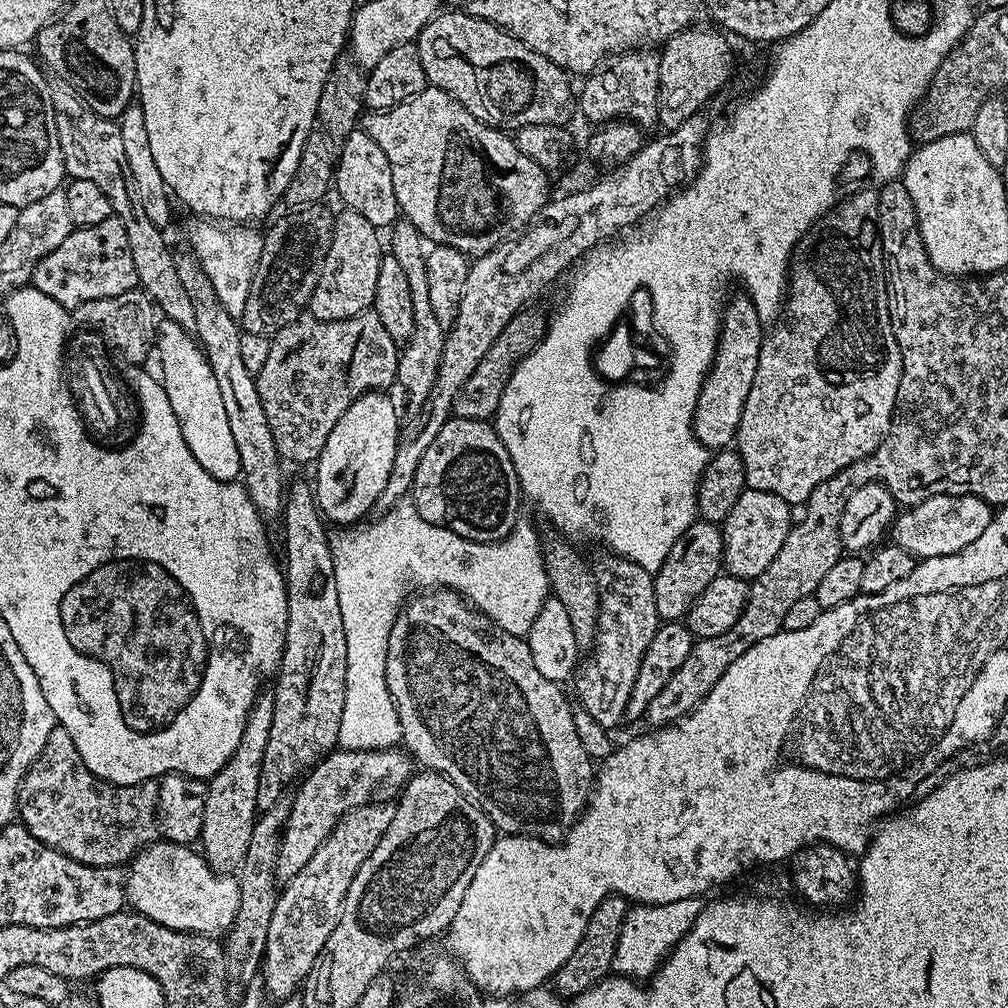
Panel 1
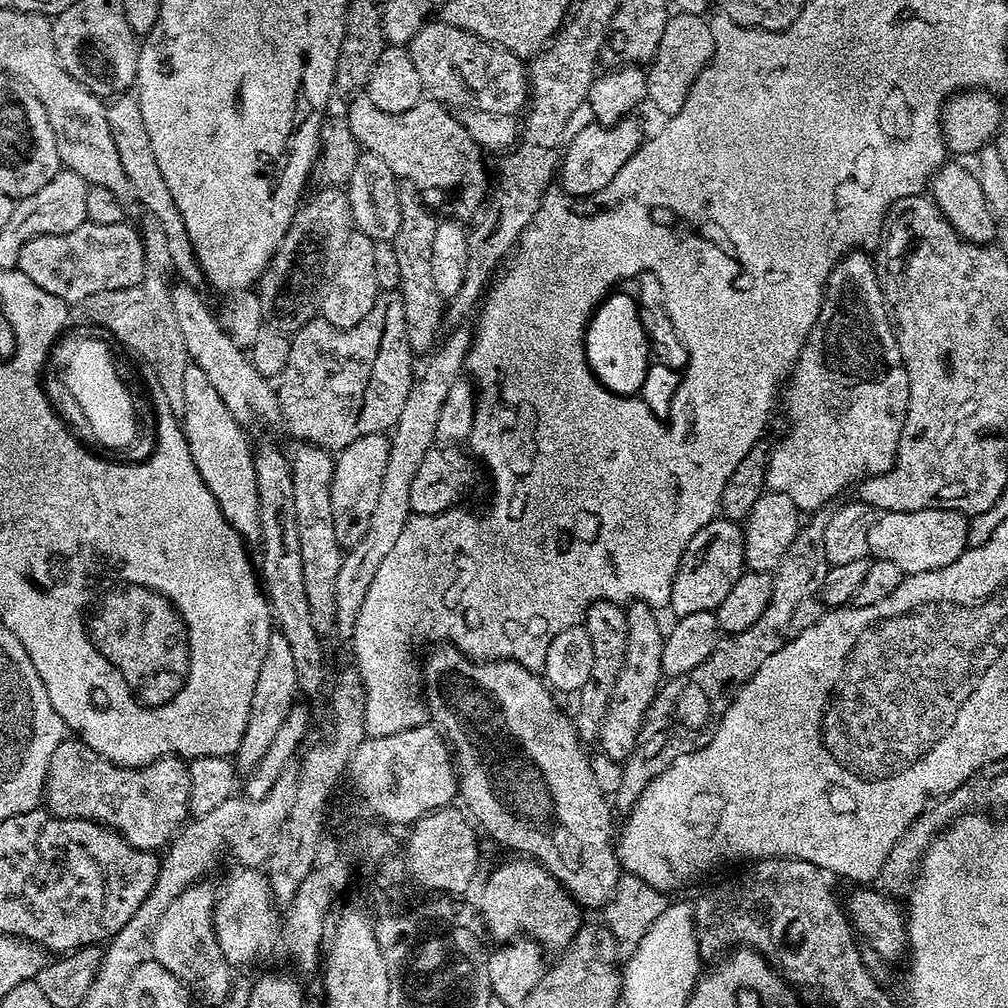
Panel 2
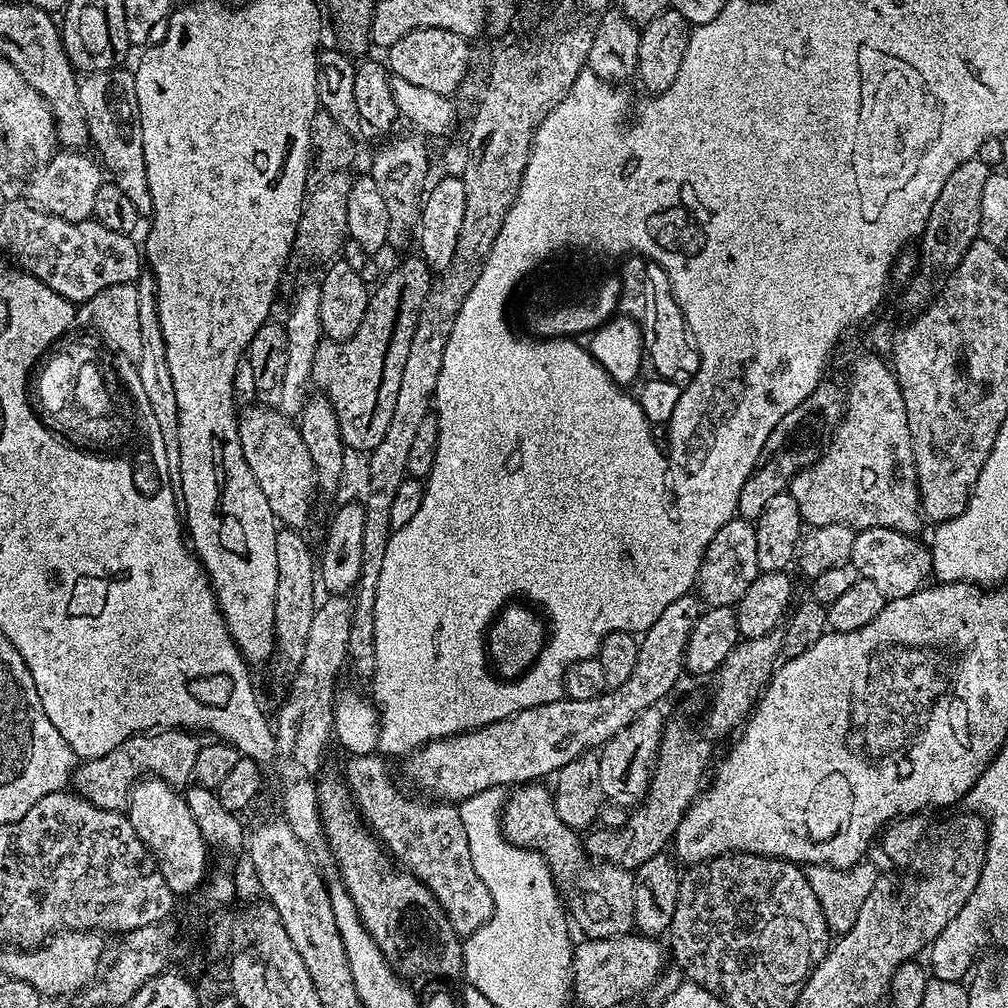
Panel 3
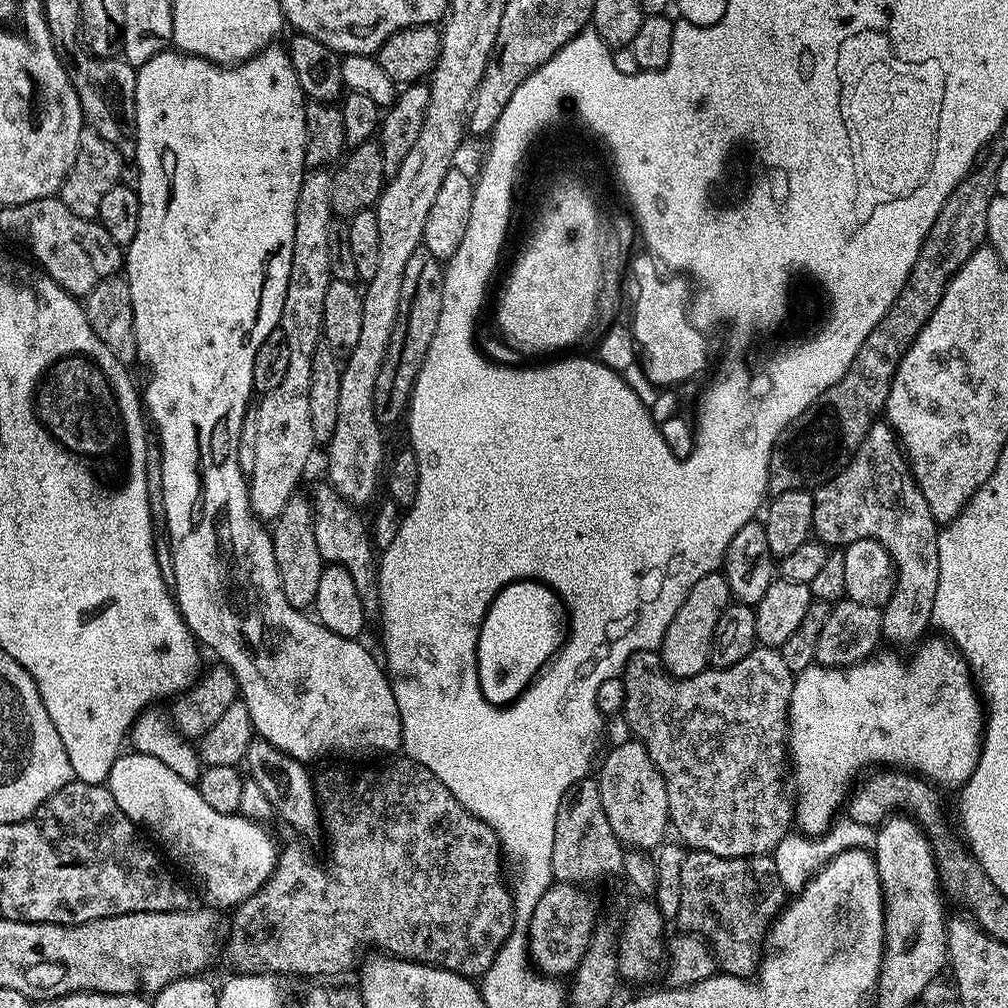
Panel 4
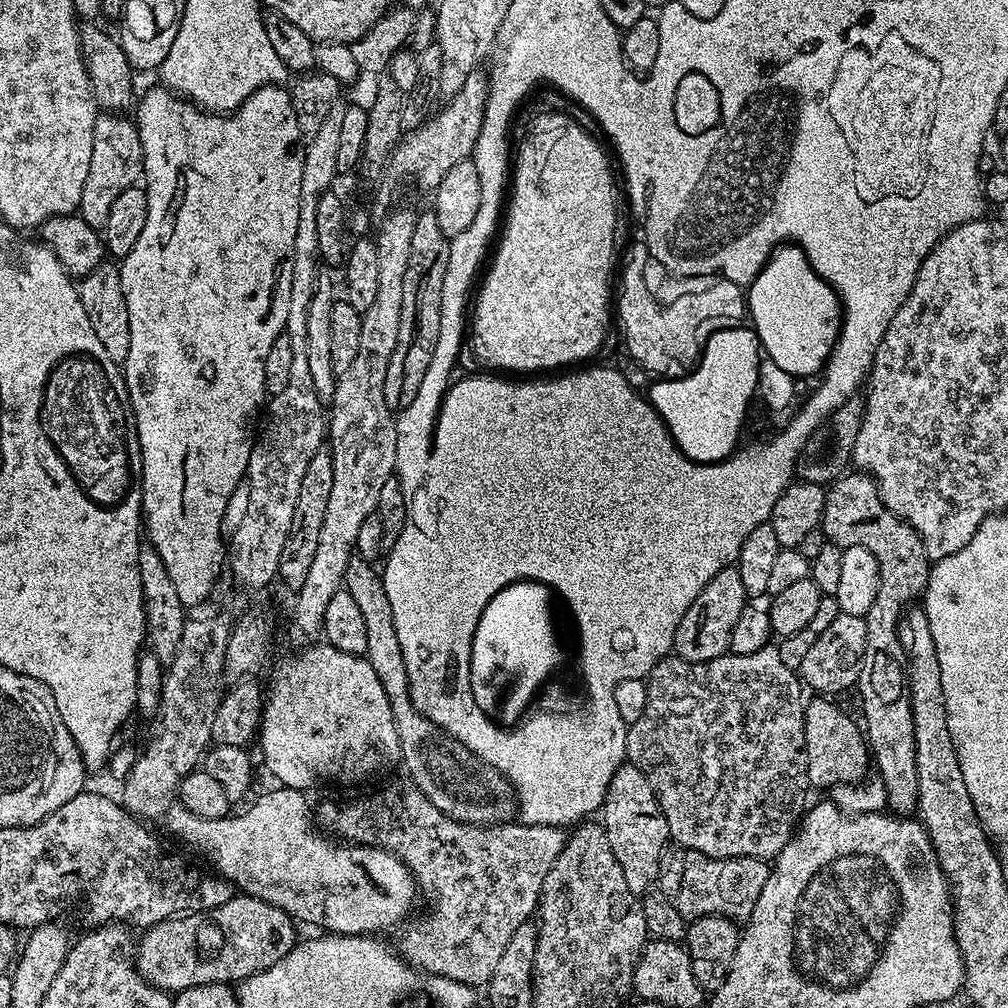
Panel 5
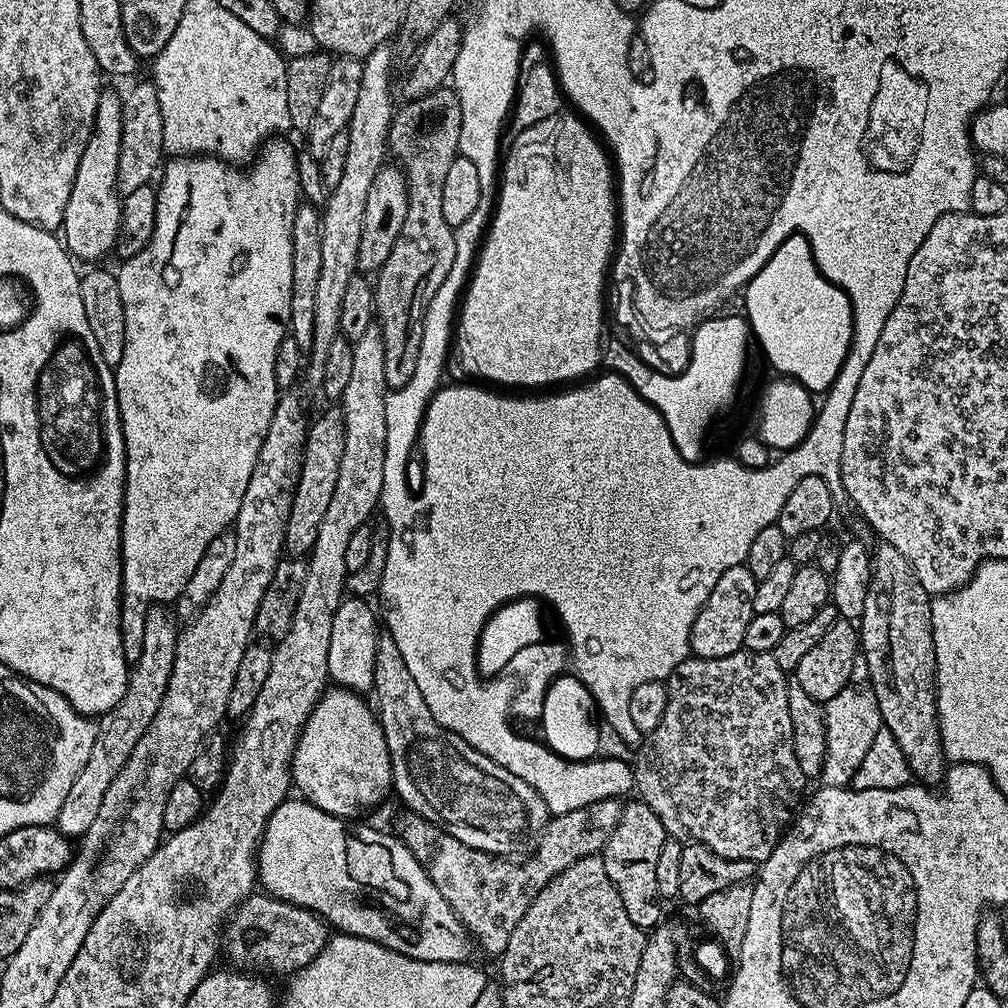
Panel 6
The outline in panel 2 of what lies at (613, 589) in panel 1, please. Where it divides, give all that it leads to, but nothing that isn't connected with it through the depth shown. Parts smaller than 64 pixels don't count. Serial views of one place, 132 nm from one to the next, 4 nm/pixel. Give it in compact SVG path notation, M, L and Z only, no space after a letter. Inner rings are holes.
M633 602L627 605L628 641L624 654L624 668L621 669L608 699L604 717L600 719L598 748L601 753L612 760L623 762L634 748L638 740L638 730L644 721L650 702L654 702L662 683L660 663L662 662L662 646L665 633L660 632L660 624L656 621L657 613L648 604Z

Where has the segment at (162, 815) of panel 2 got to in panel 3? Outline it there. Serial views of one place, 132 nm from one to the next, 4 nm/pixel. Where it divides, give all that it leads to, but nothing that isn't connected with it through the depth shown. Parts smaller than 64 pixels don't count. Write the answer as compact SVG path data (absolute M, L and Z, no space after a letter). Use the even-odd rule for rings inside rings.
M166 728L151 734L131 736L126 742L114 746L110 754L77 763L70 784L76 795L86 798L94 806L111 812L124 812L133 786L145 778L165 780L173 788L183 789L192 780L194 761L201 747L201 737L182 728Z

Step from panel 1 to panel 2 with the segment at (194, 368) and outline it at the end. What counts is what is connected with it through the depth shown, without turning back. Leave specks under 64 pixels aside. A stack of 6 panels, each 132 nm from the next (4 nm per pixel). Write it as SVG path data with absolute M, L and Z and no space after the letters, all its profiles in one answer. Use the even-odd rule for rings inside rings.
M192 382L186 383L185 402L182 413L182 427L192 461L200 481L208 488L209 494L220 508L225 520L240 533L241 537L257 531L257 494L256 479L250 448L244 441L241 425L226 410L226 402L218 398L214 386L201 383L195 388Z

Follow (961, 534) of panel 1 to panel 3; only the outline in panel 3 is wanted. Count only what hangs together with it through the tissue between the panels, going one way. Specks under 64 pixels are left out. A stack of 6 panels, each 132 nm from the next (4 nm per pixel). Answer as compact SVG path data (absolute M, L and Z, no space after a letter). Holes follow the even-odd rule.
M861 528L854 538L854 550L850 563L861 580L874 582L888 600L906 598L925 587L932 576L932 554L927 543L915 535L889 528Z

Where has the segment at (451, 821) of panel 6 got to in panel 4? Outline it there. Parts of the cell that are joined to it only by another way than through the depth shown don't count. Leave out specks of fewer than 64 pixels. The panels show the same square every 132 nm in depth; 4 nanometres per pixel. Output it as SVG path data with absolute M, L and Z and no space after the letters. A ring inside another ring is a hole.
M321 482L316 489L310 493L312 502L312 511L314 513L314 542L318 542L318 554L325 562L325 565L337 564L346 570L350 570L350 574L354 578L354 586L358 586L358 594L362 598L362 606L364 607L365 617L372 618L379 613L380 610L380 586L378 583L378 560L374 553L374 545L370 535L369 525L366 520L359 516L359 511L354 510L353 505L347 500L342 499L335 488L327 482Z

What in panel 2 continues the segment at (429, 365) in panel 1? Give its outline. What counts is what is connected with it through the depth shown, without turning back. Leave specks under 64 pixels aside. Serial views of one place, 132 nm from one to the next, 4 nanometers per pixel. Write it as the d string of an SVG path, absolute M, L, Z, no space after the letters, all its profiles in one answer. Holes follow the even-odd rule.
M414 198L403 199L400 205L398 230L395 238L390 241L394 258L398 260L398 295L402 302L404 336L408 340L409 348L416 354L424 351L427 353L433 347L432 339L435 338L436 330L440 326L440 318L444 318L446 314L445 301L434 290L434 282L430 278L430 245L434 243L437 223L435 215L421 201Z

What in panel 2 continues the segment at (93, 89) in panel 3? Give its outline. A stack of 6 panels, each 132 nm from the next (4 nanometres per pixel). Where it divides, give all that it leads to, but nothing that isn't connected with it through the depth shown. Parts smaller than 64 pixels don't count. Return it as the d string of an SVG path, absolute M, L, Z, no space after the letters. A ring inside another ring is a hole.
M121 94L111 97L104 109L104 117L110 126L110 135L114 138L114 147L118 150L118 159L122 162L122 171L126 174L126 182L130 184L134 200L137 200L144 207L143 211L147 215L155 218L160 227L160 232L166 234L167 249L170 250L170 262L172 263L171 271L176 276L177 274L180 275L179 279L183 283L193 286L199 285L202 280L199 259L192 249L190 236L186 234L186 226L182 222L182 215L178 214L176 199L170 194L170 190L166 186L166 180L162 178L162 172L158 170L158 162L154 158L154 150L150 150L150 136L146 134L146 122L142 122L142 110L139 102L136 101L135 95Z

